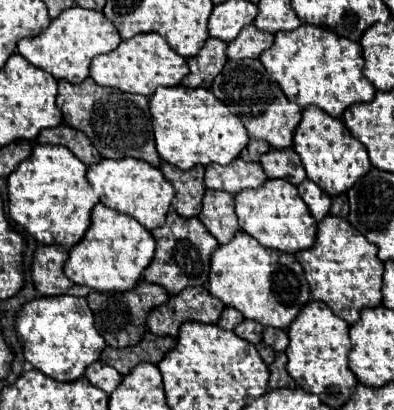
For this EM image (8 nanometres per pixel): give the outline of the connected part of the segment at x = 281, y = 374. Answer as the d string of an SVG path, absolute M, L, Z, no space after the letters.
M279 352L277 354L277 358L275 358L275 362L269 366L269 370L271 370L271 378L269 378L269 388L271 390L277 390L277 388L293 388L295 386L295 382L291 380L291 376L287 374L287 370L285 370L285 364L287 364L287 356L285 356L285 352Z

